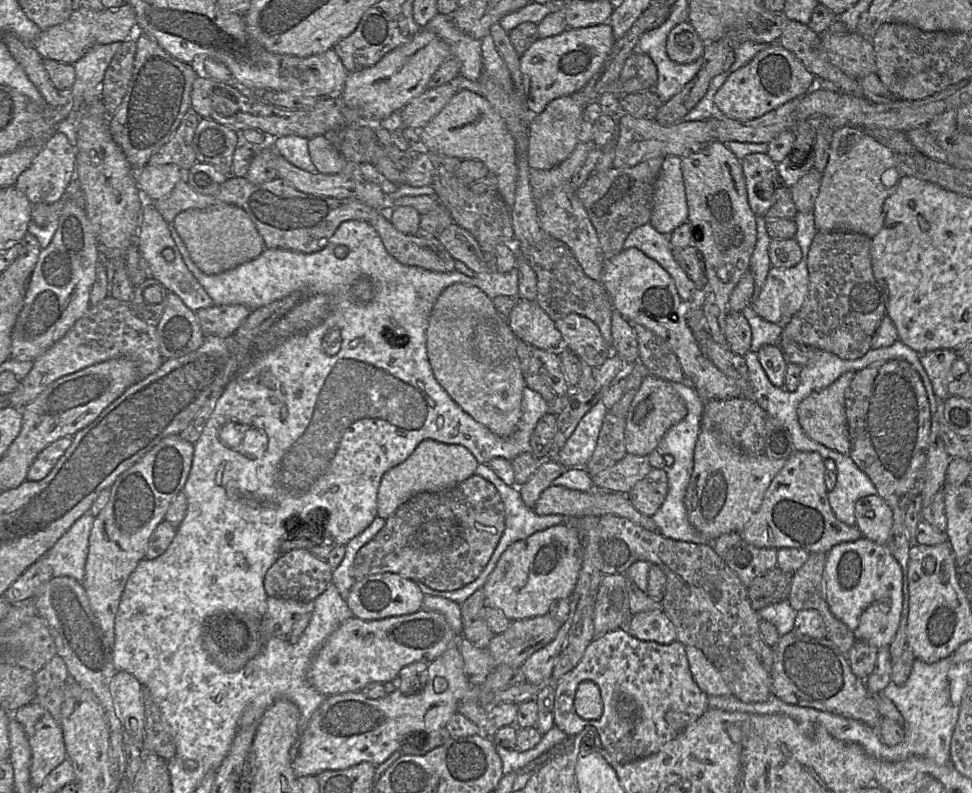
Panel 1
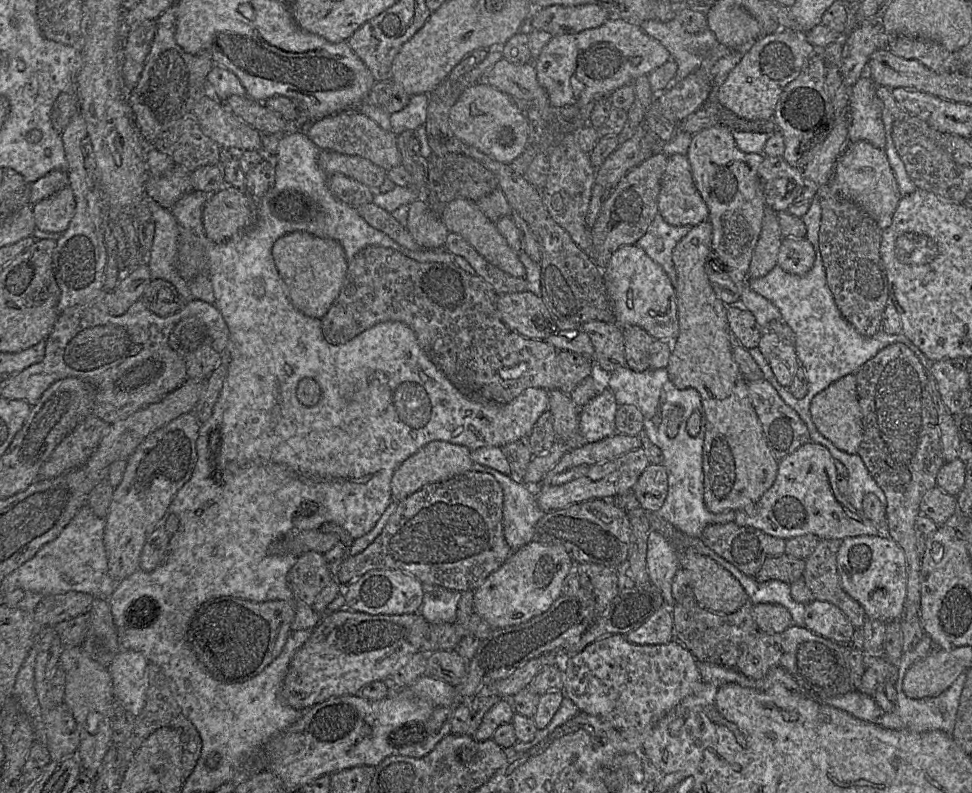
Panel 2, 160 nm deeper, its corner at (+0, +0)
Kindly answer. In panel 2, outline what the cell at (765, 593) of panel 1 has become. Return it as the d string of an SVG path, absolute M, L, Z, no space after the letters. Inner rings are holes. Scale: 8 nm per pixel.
M786 553L767 558L755 579L759 582L780 580L791 584L803 577L806 559L796 558Z

